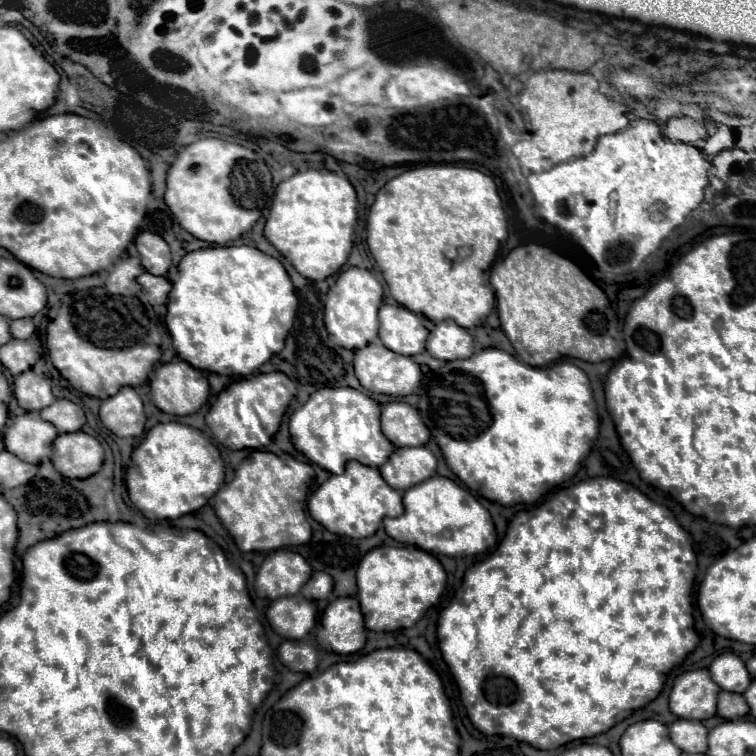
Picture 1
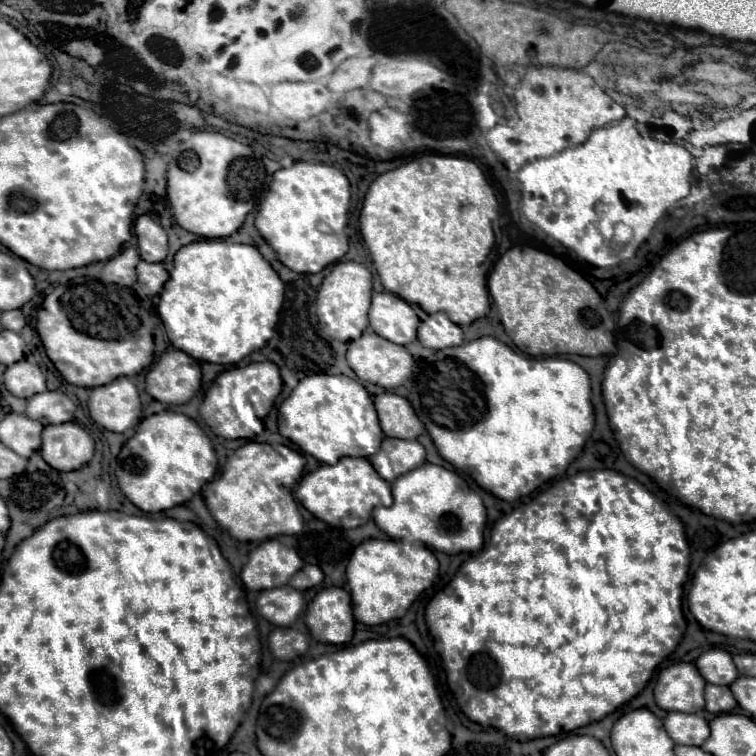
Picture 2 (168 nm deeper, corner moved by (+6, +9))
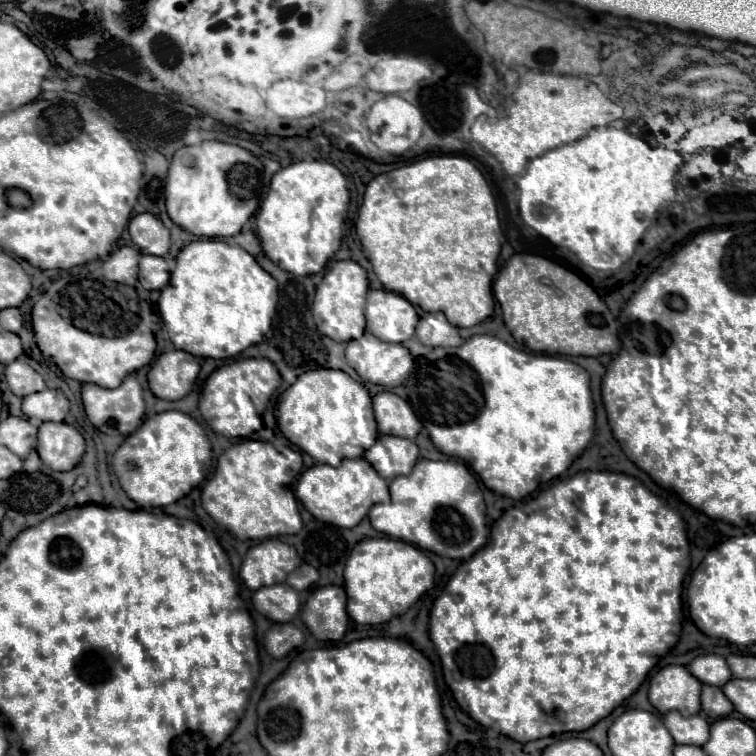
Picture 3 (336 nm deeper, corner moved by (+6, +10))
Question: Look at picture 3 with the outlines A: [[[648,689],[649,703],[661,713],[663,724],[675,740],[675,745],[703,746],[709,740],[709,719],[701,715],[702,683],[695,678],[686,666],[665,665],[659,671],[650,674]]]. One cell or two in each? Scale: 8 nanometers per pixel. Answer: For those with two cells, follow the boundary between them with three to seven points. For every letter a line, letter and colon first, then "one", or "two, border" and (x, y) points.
A: two, border (700, 713), (686, 715), (677, 710), (671, 710), (662, 716)

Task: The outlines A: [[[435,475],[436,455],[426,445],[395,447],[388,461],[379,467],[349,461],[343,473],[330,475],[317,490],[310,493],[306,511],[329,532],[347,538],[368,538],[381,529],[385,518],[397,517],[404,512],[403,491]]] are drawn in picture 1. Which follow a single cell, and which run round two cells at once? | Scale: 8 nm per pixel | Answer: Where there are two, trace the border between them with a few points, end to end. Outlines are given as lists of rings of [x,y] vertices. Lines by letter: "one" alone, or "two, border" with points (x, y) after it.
A: two, border (379, 467), (379, 474), (392, 487), (401, 492)

